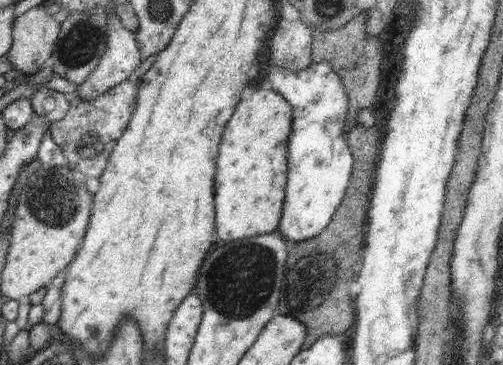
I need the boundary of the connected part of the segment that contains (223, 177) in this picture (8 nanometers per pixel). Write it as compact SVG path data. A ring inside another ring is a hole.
M256 88L252 97L239 101L232 119L222 134L222 143L216 156L214 176L214 236L222 241L240 241L277 230L285 203L285 187L289 171L287 141L292 127L292 106L272 88Z

